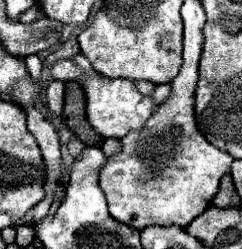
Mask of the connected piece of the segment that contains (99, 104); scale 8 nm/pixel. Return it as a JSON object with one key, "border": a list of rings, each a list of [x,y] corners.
{"border":[[[58,60],[52,66],[52,78],[54,80],[76,80],[80,82],[84,96],[86,96],[86,118],[90,126],[104,138],[124,138],[128,132],[140,130],[144,122],[156,112],[158,104],[152,100],[152,96],[144,96],[138,92],[136,84],[126,78],[94,78],[86,70],[82,70],[72,60]]]}

